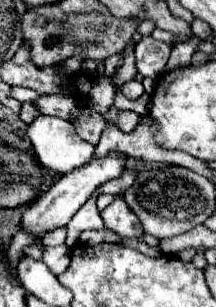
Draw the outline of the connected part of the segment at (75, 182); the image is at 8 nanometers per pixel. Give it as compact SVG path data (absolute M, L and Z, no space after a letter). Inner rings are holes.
M114 152L110 154L108 158L102 158L102 160L92 160L92 164L88 166L80 166L68 174L64 174L52 188L50 192L46 192L46 196L42 196L40 200L36 200L34 204L30 204L24 214L22 214L22 220L20 220L20 228L24 232L34 232L34 236L44 236L56 228L62 228L70 222L70 218L82 208L82 204L90 198L90 194L102 186L104 182L112 180L112 178L118 178L124 170L124 164L126 164L126 156L120 154L120 152Z

